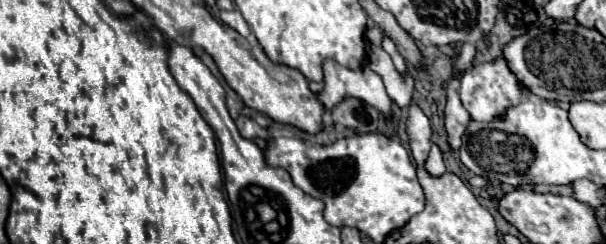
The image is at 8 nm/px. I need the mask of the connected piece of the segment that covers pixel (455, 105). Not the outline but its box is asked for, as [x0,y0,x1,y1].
[444,87,470,151]

